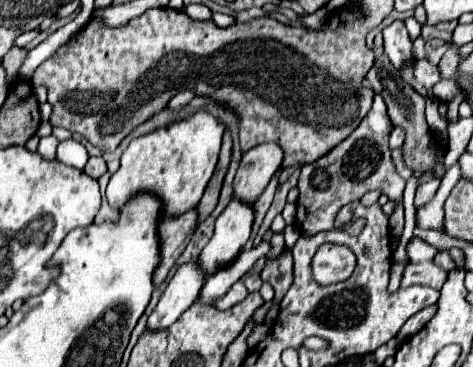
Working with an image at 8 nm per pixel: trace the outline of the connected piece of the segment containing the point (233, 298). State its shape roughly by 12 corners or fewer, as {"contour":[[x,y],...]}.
{"contour":[[237,280],[229,292],[215,300],[217,310],[227,310],[247,298],[247,288]]}

